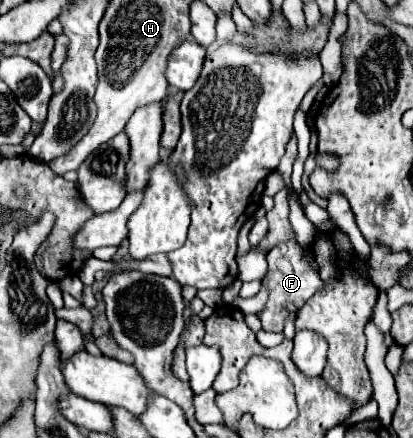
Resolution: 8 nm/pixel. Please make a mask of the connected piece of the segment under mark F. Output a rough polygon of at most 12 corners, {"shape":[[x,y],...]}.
{"shape":[[294,238],[268,254],[268,302],[256,316],[282,332],[322,288]]}

